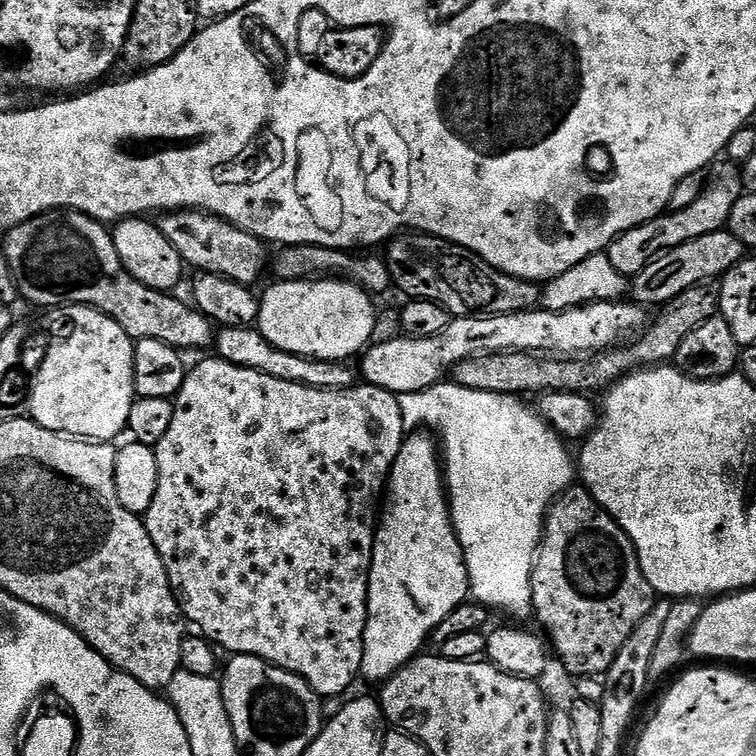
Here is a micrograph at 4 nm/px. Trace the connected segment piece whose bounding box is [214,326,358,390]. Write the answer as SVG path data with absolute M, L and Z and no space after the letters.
M259 327L220 328L214 336L215 355L219 359L230 362L234 366L242 366L250 370L258 370L262 374L270 374L270 378L282 378L286 382L298 382L307 388L322 390L346 390L355 388L358 383L358 372L351 363L338 360L315 360L313 356L290 354L278 346L274 346L260 333Z

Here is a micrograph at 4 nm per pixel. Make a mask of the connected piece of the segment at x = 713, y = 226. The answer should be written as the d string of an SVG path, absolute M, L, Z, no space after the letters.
M727 158L721 159L711 165L702 194L694 202L690 202L690 206L655 216L654 219L639 224L637 228L626 230L608 245L606 254L625 278L637 276L651 260L674 246L682 246L682 242L694 242L694 238L702 238L702 234L714 234L727 229L730 210L734 210L734 202L738 202L738 198L744 193L740 165Z

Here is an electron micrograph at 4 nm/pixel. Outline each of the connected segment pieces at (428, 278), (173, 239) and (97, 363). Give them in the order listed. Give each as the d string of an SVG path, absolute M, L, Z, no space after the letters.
M408 230L387 241L387 248L388 270L395 285L405 292L405 297L433 300L447 308L453 317L527 312L541 303L541 289L533 281L519 280L498 271L474 250L450 242L444 236Z
M177 210L161 215L158 220L158 226L166 238L170 238L170 246L178 250L178 254L184 259L185 265L196 272L209 272L218 274L222 278L230 278L239 284L255 285L255 280L264 272L264 267L269 267L270 251L269 245L265 241L258 239L254 234L226 222L220 216L213 216L210 212L201 212L199 210Z
M86 304L53 308L47 316L48 336L52 341L32 380L31 419L46 430L61 432L63 436L78 436L82 440L97 442L115 441L115 436L125 435L130 406L138 398L134 386L134 341L117 320Z

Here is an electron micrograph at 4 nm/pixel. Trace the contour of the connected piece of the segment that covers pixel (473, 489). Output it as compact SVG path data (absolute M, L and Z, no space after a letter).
M441 382L436 385L432 396L432 420L440 427L439 443L442 445L442 467L446 477L446 490L450 495L452 520L456 525L456 537L464 548L464 561L468 567L468 583L470 592L479 603L489 609L501 608L504 612L529 612L532 606L532 570L536 566L536 558L544 539L546 517L554 503L561 494L573 487L574 477L578 468L574 463L574 456L568 453L569 445L563 436L552 428L551 424L540 415L535 407L523 404L520 396L503 396L482 390L470 390L455 382Z

